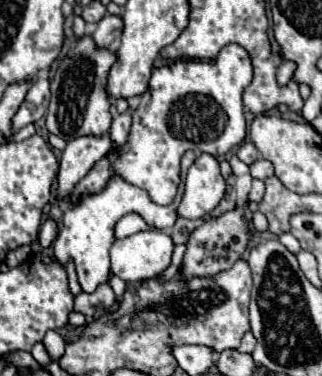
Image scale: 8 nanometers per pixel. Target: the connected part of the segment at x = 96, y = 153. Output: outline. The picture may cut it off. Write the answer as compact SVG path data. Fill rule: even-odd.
M77 137L71 139L63 151L57 175L57 199L65 199L73 193L77 183L89 173L89 169L111 151L111 141L103 137Z

